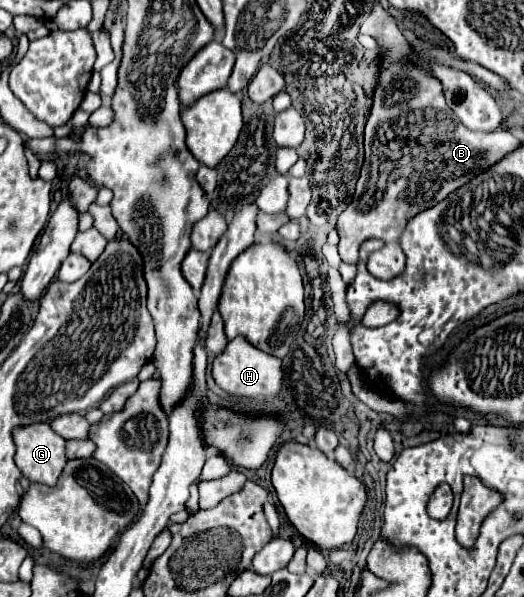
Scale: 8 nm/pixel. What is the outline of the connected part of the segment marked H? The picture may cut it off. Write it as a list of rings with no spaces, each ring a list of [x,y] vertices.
[[[237,337],[229,341],[223,355],[215,357],[213,379],[225,393],[233,397],[247,397],[247,399],[275,397],[283,387],[283,367],[281,367],[281,359],[253,347],[245,337]]]

